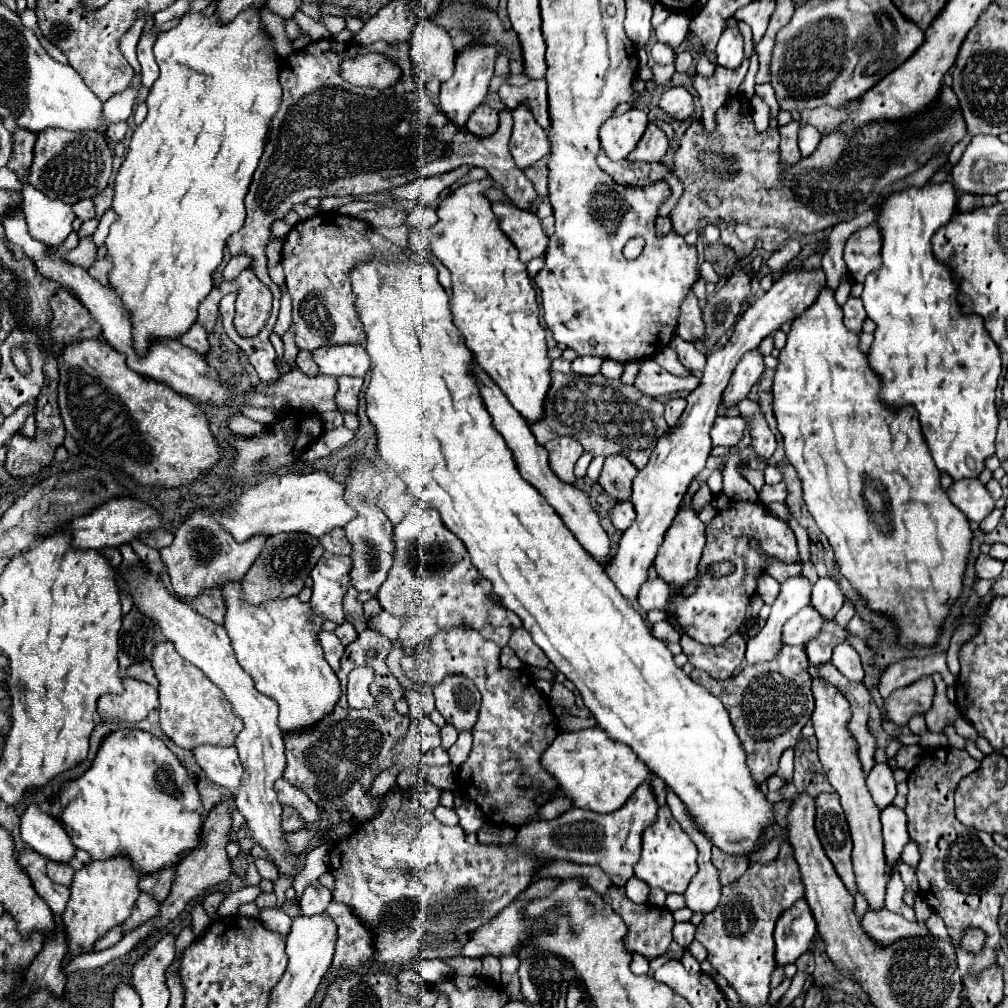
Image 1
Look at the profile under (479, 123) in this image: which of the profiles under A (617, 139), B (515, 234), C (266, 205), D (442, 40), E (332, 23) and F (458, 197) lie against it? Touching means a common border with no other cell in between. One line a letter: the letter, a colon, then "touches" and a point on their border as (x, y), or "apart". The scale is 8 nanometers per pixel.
A: apart
B: apart
C: touches (484, 135)
D: apart
E: apart
F: apart

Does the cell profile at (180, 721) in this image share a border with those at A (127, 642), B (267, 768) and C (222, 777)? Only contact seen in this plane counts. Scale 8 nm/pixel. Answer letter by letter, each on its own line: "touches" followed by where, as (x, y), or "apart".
A: touches (152, 650)
B: touches (213, 683)
C: touches (213, 745)

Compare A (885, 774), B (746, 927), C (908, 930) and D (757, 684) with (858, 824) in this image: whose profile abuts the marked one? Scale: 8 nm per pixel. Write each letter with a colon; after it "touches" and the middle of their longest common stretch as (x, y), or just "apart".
A: touches (871, 794)
B: apart
C: touches (876, 910)
D: touches (813, 709)

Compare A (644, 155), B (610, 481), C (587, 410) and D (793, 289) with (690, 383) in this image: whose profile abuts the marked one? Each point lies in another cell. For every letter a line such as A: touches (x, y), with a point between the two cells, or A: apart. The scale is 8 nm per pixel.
A: apart
B: apart
C: touches (642, 392)
D: touches (697, 386)

